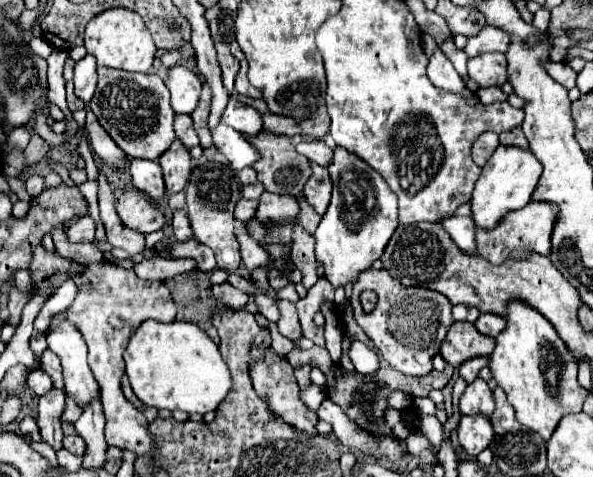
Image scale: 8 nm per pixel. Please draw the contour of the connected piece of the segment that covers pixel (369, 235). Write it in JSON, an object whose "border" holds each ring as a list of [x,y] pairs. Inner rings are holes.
{"border":[[[342,147],[334,151],[334,163],[328,169],[334,183],[332,201],[314,237],[316,237],[316,261],[324,267],[324,279],[328,279],[336,289],[336,287],[346,287],[348,283],[356,283],[358,275],[362,271],[368,271],[372,263],[380,259],[386,243],[390,241],[392,233],[398,227],[398,199],[394,197],[390,187],[382,181],[382,175],[378,171],[370,169],[370,165],[366,165],[362,159],[352,157],[352,153],[346,153],[346,149]]]}

